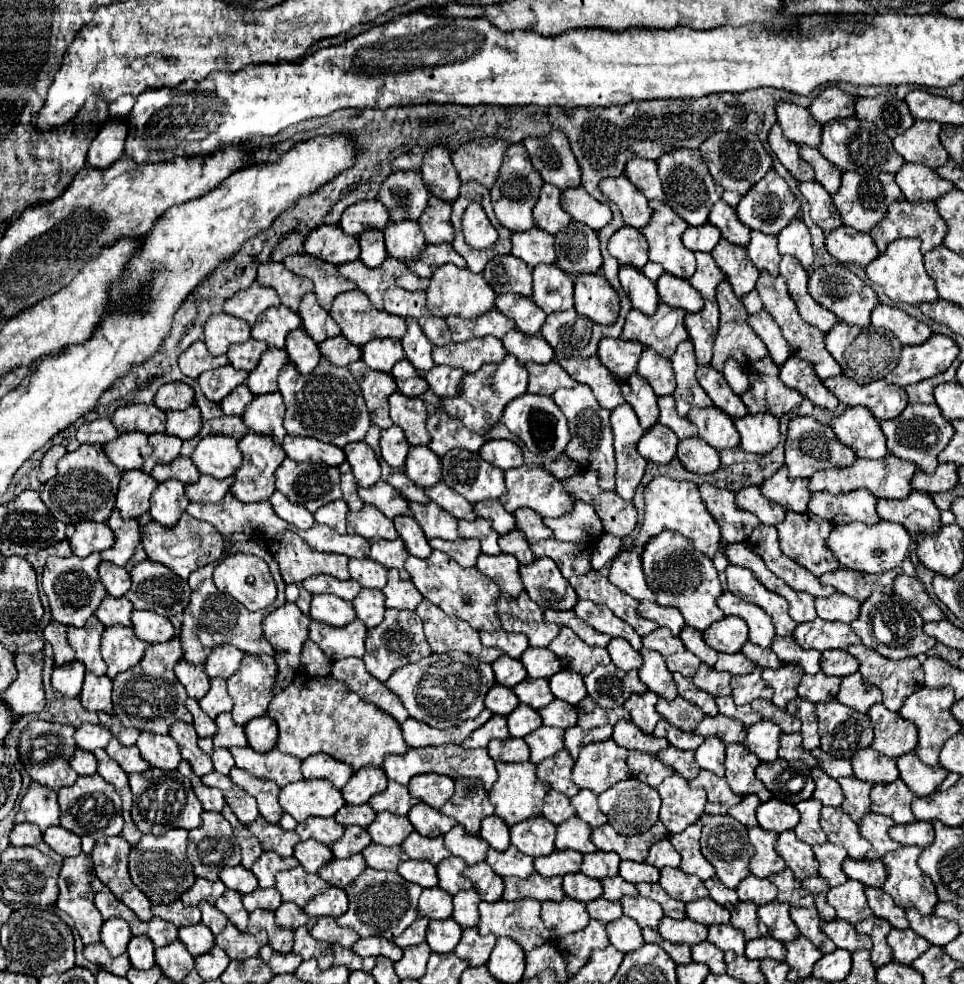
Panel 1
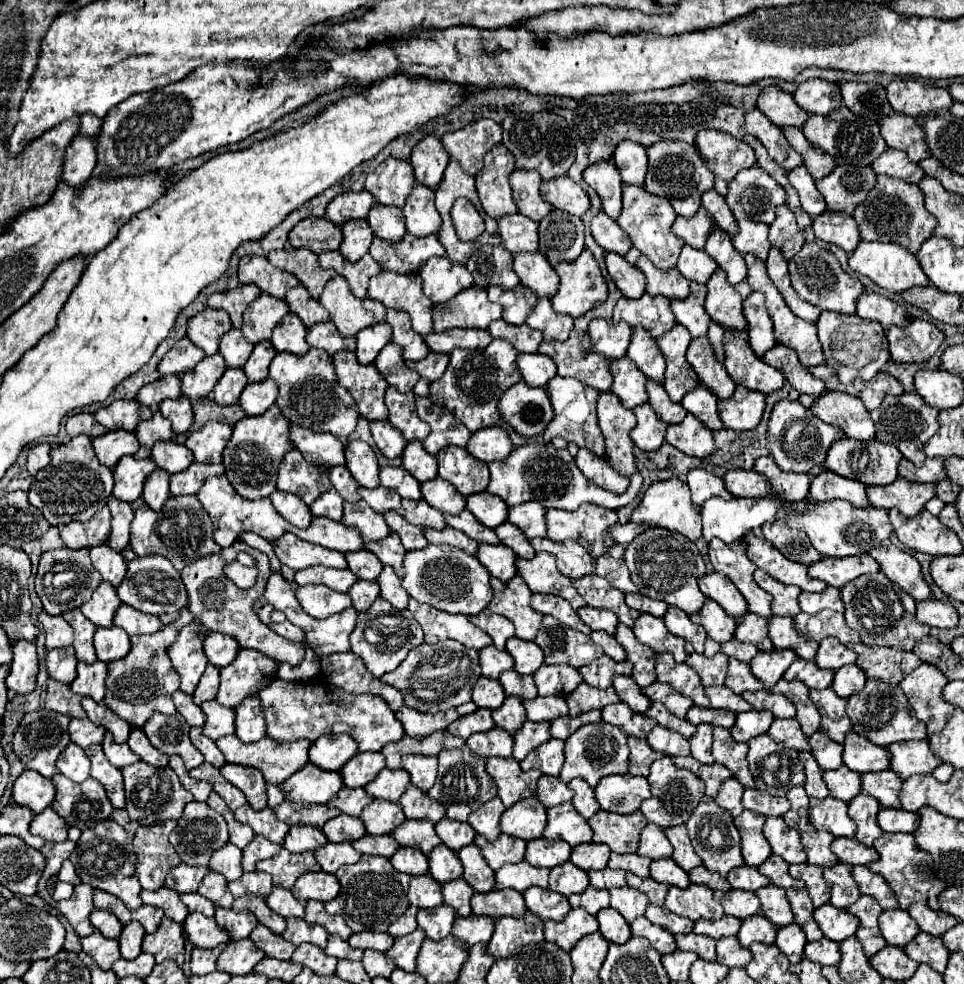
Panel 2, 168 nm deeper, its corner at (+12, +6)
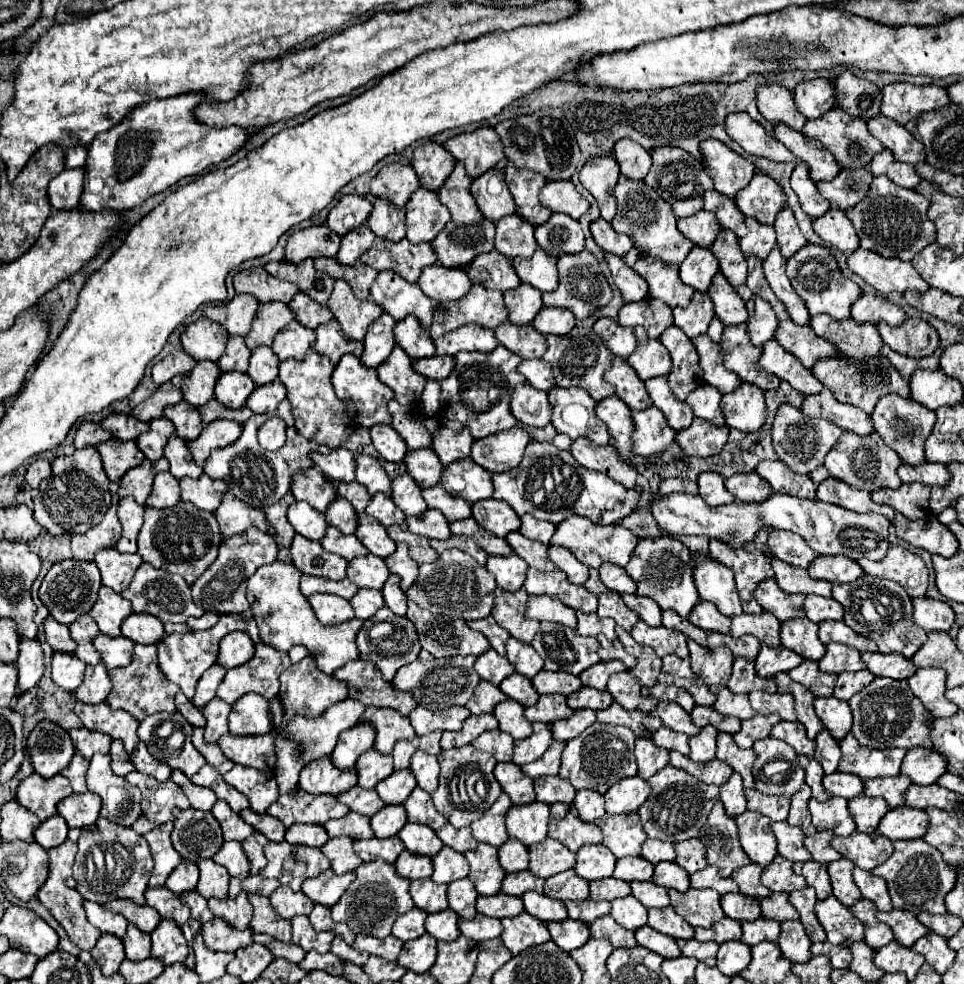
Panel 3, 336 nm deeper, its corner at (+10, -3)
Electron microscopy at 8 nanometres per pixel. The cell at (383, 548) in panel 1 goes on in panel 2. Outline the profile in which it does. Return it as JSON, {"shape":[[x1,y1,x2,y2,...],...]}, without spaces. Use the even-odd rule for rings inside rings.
{"shape":[[390,533,386,539,382,541,374,541,374,543,366,543,364,545,368,551,374,551,374,555,384,563,384,565,390,565,398,577,404,577,404,567,402,567,402,561,404,561,404,555,406,555,406,549,402,547,400,543,400,537,396,533]]}

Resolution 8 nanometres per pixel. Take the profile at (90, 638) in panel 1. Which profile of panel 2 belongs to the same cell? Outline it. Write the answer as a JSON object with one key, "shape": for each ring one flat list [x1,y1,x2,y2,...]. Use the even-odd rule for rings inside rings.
{"shape":[[72,609,72,611,66,611,62,613,62,617,72,625,74,629,74,651,76,651,76,657,84,663,94,663,98,657,96,657,96,651,94,651,94,645,92,645,92,637,94,637,94,631,96,631,96,625,92,621,88,621,80,609]]}

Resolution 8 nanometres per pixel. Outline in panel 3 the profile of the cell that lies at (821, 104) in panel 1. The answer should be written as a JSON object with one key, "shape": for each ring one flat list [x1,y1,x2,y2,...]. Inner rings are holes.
{"shape":[[818,78,818,80,802,82,794,90,794,100,796,100,798,110,808,120,814,120,836,106,836,90,832,82]]}

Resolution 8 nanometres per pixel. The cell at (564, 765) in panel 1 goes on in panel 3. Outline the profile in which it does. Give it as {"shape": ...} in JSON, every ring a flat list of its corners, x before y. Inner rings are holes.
{"shape":[[552,742,550,748,542,754,542,758,538,758,536,762,524,766,522,770,530,776,530,778,540,778,540,776,558,776,560,770,560,754,564,750,564,742]]}

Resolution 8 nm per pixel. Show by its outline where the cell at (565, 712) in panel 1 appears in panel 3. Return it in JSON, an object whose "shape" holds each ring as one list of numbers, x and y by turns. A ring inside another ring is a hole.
{"shape":[[540,696,540,700,534,706,526,708,524,714,530,722,544,722,544,724,552,724,556,720,572,716,566,704,566,696]]}

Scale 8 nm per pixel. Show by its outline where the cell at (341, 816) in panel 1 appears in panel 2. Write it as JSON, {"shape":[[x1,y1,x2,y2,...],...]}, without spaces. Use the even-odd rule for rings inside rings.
{"shape":[[342,787,336,795,336,799,332,799,332,803,328,803,330,807,338,807,342,813,346,815,354,815,358,817,362,813,362,809,372,801,372,795,368,795,364,789,350,789,350,787]]}

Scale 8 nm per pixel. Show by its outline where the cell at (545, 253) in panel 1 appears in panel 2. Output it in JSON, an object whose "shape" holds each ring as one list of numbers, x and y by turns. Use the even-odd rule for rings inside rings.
{"shape":[[514,213,498,219,498,231,502,237,502,245,510,253,536,251,538,249,538,223,532,219]]}

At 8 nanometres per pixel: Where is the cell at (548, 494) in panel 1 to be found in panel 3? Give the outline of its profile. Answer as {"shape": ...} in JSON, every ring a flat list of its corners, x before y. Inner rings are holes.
{"shape":[[530,442,526,446,520,466,508,472,492,474,492,482,494,482,494,498,508,502,518,516,524,516,528,512,552,524,558,524,572,514,586,516,592,522,604,526,616,524,628,514,632,514,642,498,642,486,626,490,612,478,582,468,570,452,558,450,550,442]]}

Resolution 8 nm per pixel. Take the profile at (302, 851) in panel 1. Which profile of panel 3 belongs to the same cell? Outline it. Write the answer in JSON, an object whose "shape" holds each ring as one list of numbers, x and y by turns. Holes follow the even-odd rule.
{"shape":[[294,824,286,830,286,842,294,846,314,846,322,848,328,842,328,834,324,826,318,824]]}

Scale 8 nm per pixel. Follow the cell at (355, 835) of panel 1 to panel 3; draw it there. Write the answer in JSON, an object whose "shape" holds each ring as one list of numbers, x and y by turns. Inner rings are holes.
{"shape":[[350,812,346,814,344,818,338,818,338,820,330,820,326,826,326,832,330,838,338,838,338,836,348,836,352,840,368,840,372,838,372,828,368,824,368,818,358,814,358,812]]}

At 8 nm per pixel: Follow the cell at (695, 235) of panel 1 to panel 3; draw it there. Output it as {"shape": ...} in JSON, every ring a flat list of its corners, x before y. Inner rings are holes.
{"shape":[[700,210,690,218,678,220,678,230,700,248,710,248,720,232,720,224,712,212]]}

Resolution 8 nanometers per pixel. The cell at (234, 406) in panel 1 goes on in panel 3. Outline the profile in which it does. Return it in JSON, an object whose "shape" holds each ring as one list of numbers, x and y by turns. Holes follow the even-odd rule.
{"shape":[[226,372,218,378,214,396,226,408,242,408,252,390,254,390,254,382,250,380,248,374]]}

